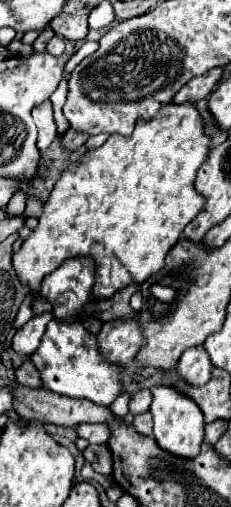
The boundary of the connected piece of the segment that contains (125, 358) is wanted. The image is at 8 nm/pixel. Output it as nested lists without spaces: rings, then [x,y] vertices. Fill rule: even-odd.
[[[139,314],[127,320],[111,320],[105,322],[99,332],[99,350],[101,354],[111,360],[125,364],[137,356],[137,350],[141,350],[147,340],[143,338]]]

